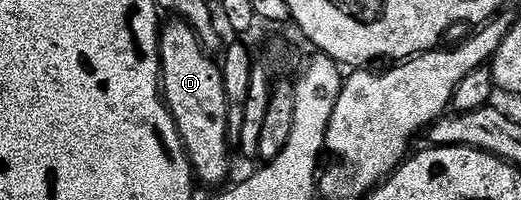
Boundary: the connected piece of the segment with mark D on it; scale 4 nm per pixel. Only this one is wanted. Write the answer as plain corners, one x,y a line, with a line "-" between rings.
176,17
168,20
170,23
160,28
159,38
157,40
157,60
161,62
161,73
159,76
159,94
165,100
165,108
171,113
171,117
177,126
177,132
181,138
181,143
185,146
185,155
189,158
189,166
193,168
193,174
198,180
201,179
205,183
217,183
229,171
229,143
231,147
231,136
229,134
229,122
227,121
227,97
223,93
223,77
221,76
221,69
216,58
212,59
210,52
201,46
201,42
197,39
192,29
190,29
183,20

